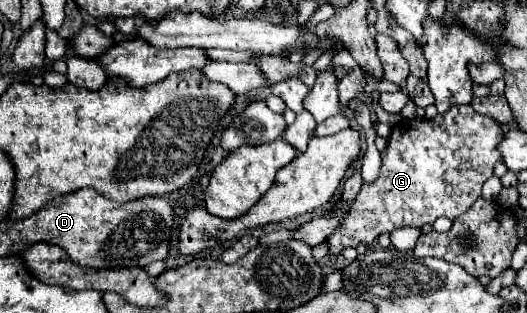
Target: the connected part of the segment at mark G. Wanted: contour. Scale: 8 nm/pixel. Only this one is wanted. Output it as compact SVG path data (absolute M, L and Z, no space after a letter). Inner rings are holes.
M452 105L448 113L436 119L402 119L392 127L388 149L382 155L380 177L374 183L364 183L356 195L348 217L340 223L338 231L328 237L330 253L340 255L344 247L358 247L360 243L370 245L378 235L392 233L400 227L422 227L434 223L438 217L456 219L460 217L482 193L484 181L494 173L494 165L502 161L498 145L504 139L504 131L498 121L488 115L480 115L472 105Z

